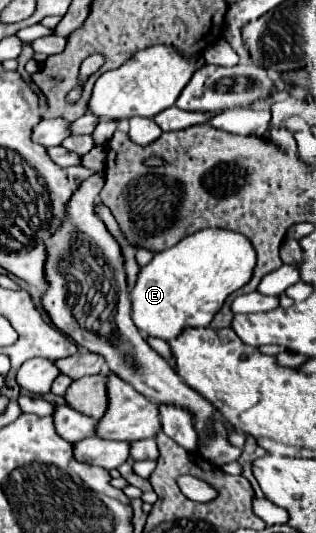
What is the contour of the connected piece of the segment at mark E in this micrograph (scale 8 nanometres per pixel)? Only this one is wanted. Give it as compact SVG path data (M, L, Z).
M221 229L197 231L179 241L175 247L155 253L151 263L139 271L137 283L131 289L131 303L133 303L131 319L145 337L159 337L163 341L171 341L191 327L209 327L211 319L221 309L227 295L241 289L251 279L253 267L255 267L255 249L251 247L247 237L237 235L235 231L231 233Z

